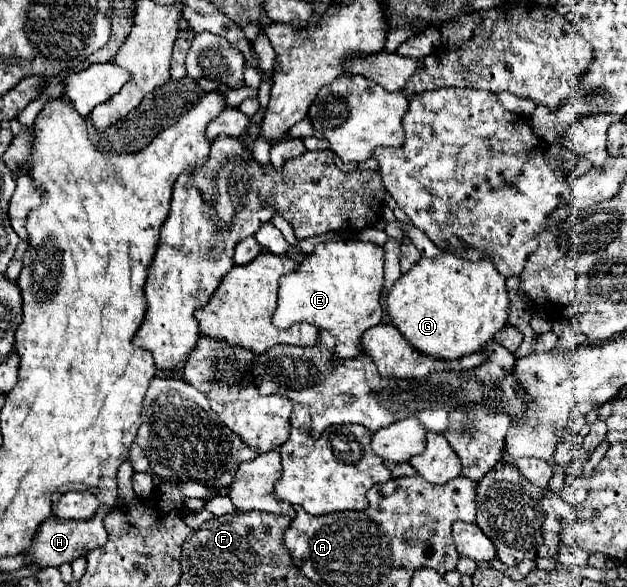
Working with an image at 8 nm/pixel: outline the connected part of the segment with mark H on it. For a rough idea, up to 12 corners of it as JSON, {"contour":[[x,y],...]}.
{"contour":[[99,507],[89,521],[55,517],[23,553],[29,567],[59,567],[105,545]]}

